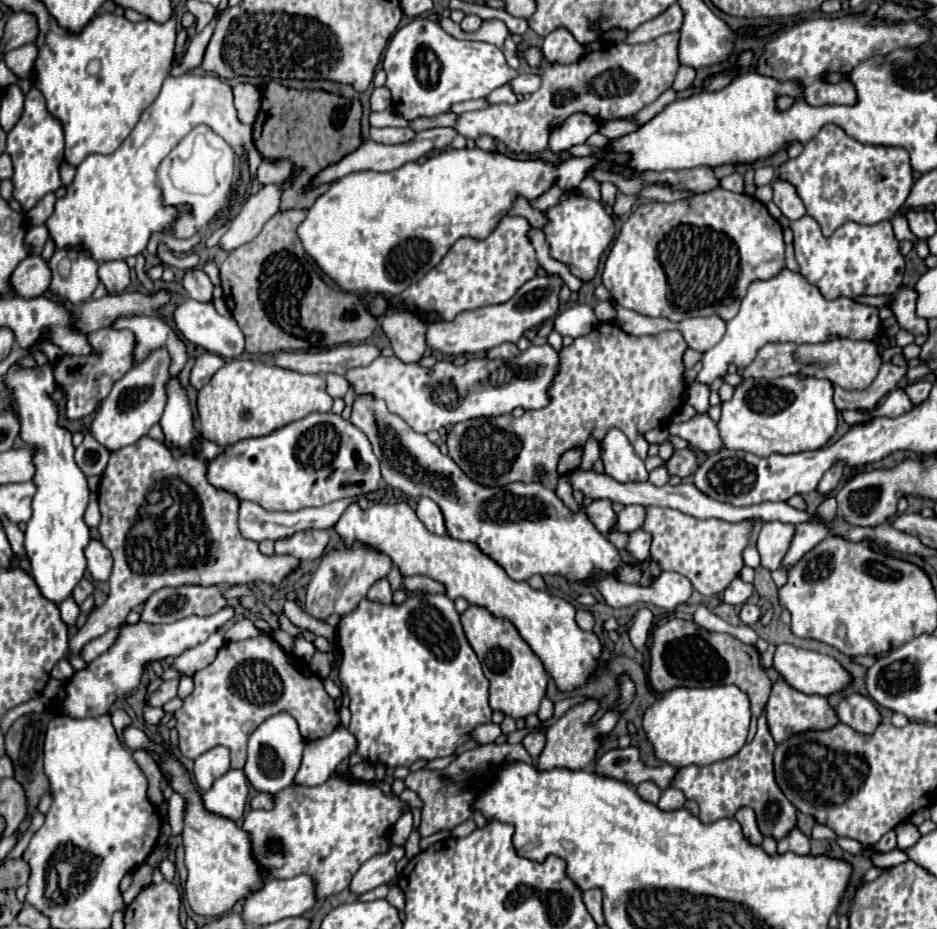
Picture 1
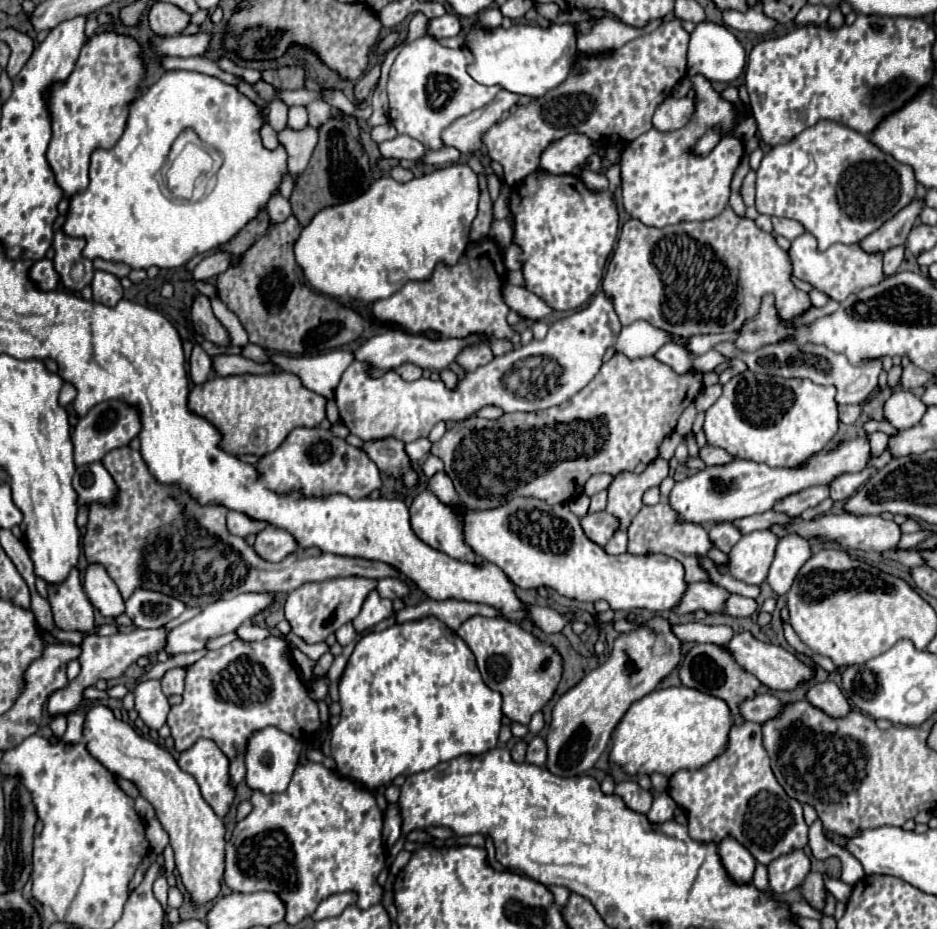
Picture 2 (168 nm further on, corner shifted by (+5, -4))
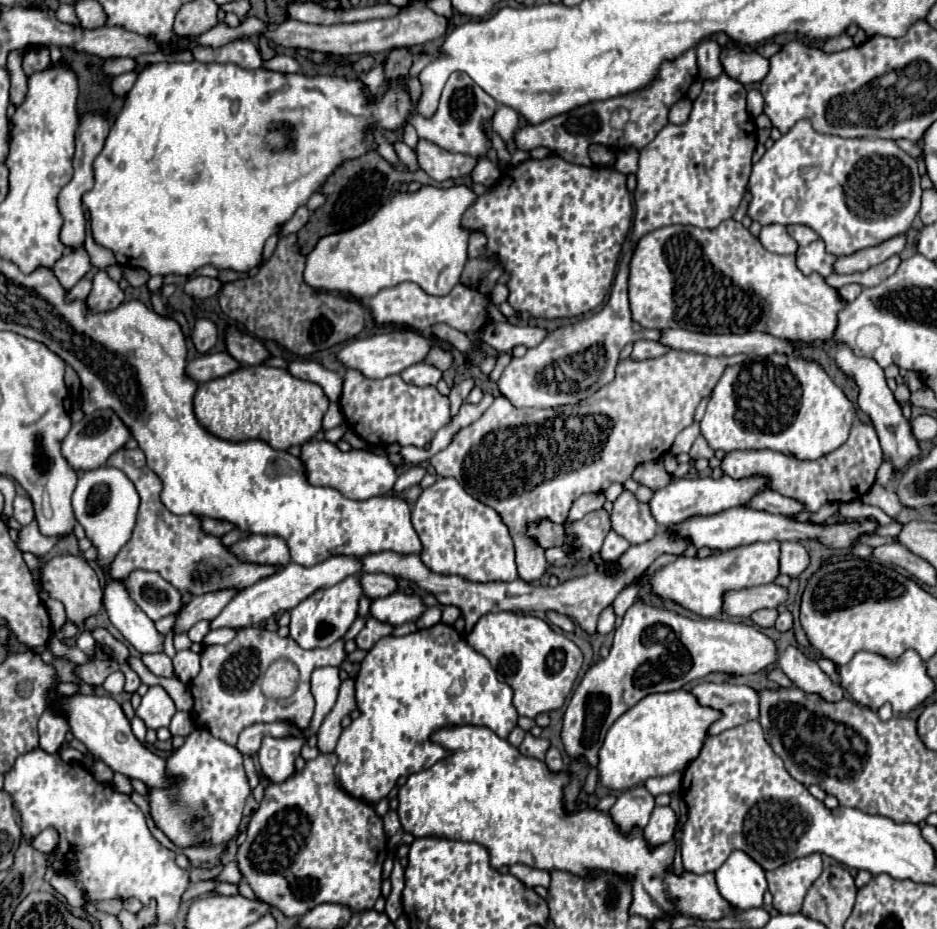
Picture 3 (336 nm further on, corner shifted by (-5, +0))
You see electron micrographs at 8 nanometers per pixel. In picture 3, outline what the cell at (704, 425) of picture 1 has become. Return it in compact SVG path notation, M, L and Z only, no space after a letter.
M855 423L851 427L849 439L835 451L815 459L799 461L797 457L783 455L777 451L731 451L721 461L721 469L731 479L743 477L763 477L767 479L765 489L777 491L785 497L791 497L803 505L805 511L815 513L825 503L847 503L863 497L875 483L877 469L881 467L881 445L871 423Z

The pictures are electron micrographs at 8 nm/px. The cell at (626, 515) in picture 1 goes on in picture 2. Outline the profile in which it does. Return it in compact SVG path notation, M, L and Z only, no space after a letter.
M599 511L599 513L589 513L581 519L581 527L585 529L587 537L597 543L597 545L605 545L609 541L609 537L613 537L617 529L617 517L613 517L607 511Z

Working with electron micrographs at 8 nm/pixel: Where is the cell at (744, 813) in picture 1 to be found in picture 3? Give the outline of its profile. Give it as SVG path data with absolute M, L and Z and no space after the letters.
M733 851L727 857L715 871L715 881L731 909L747 911L763 905L763 893L767 891L765 871L743 851Z

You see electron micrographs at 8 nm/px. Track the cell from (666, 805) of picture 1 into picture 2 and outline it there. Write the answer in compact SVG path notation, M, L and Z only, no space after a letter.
M661 793L661 795L655 797L653 807L649 809L647 817L649 817L649 821L653 821L653 823L669 821L669 819L673 819L673 811L675 811L675 807L677 807L675 801L673 801L667 793Z

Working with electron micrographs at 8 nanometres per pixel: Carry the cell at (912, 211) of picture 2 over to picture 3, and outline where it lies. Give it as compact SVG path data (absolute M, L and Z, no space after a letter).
M905 235L893 237L877 247L871 249L861 249L859 253L853 253L849 257L839 257L833 265L833 271L843 275L843 273L859 273L859 271L867 271L869 267L883 263L885 259L889 259L891 255L901 253L901 249L905 247Z

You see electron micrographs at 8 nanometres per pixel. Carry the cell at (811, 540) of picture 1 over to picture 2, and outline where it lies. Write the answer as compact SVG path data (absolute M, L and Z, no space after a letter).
M781 537L777 543L775 559L771 563L767 583L777 595L785 595L803 567L803 563L811 557L811 543L805 537Z

